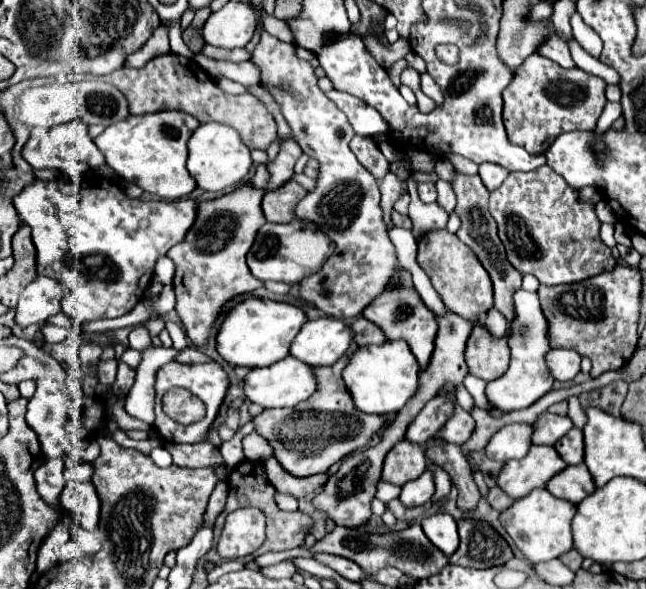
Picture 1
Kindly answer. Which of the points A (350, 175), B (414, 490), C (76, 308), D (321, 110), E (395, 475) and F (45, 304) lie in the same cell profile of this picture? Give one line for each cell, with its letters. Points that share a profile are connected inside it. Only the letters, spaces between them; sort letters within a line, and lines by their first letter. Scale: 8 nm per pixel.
A D
B
C
E
F

